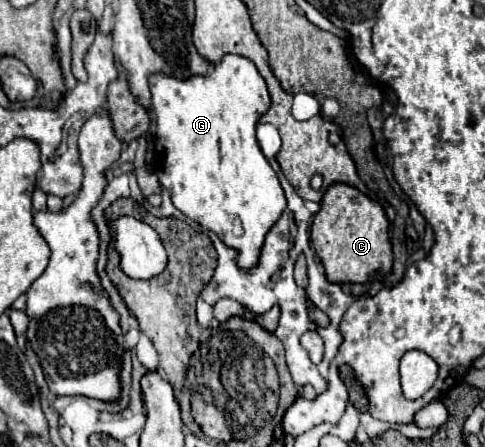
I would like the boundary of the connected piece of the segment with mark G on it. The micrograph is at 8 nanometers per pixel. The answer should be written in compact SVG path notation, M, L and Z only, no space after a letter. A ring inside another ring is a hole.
M223 54L223 58L215 64L215 70L207 76L193 74L181 80L171 74L157 72L149 78L149 86L155 112L155 156L151 166L159 182L171 192L173 206L203 228L213 230L227 246L239 250L237 262L241 268L255 266L265 234L285 210L285 194L279 178L255 138L255 126L271 106L263 76L249 58L241 54ZM235 216L241 230L233 230Z

